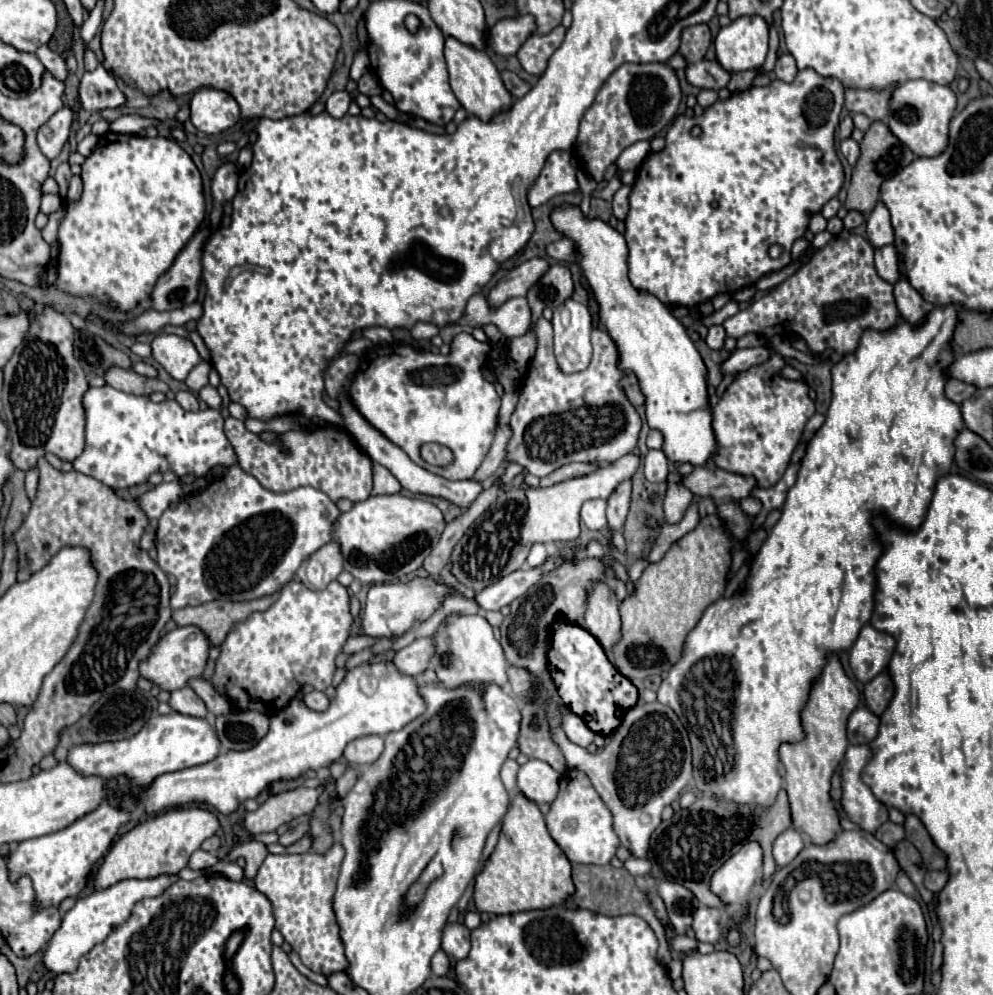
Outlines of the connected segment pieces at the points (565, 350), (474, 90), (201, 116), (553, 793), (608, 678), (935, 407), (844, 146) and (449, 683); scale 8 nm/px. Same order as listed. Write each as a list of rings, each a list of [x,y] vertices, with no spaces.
[[[567,299],[553,309],[555,357],[565,373],[583,371],[591,361],[591,315],[579,301]]]
[[[453,37],[445,39],[445,61],[447,61],[447,71],[449,71],[449,83],[459,99],[459,103],[467,109],[469,115],[477,115],[481,119],[489,119],[511,105],[511,95],[505,89],[501,75],[495,67],[495,63],[489,59],[485,51],[479,51],[471,45],[465,45]]]
[[[201,89],[189,103],[189,121],[207,135],[217,135],[239,121],[237,101],[219,89]]]
[[[529,759],[525,765],[521,765],[517,775],[517,785],[521,793],[539,803],[551,803],[557,797],[559,791],[559,773],[545,761]]]
[[[557,619],[553,623],[553,639],[549,639],[549,675],[567,709],[579,715],[595,733],[607,735],[619,723],[623,713],[639,699],[637,687],[625,679],[607,659],[601,643],[583,627]]]
[[[949,303],[945,307],[935,307],[925,315],[925,319],[915,327],[907,323],[905,319],[899,319],[895,327],[889,331],[873,331],[865,329],[865,333],[859,339],[857,351],[845,355],[833,369],[833,399],[825,417],[825,423],[821,429],[813,435],[813,439],[805,447],[805,457],[801,459],[801,467],[797,473],[795,485],[789,489],[785,505],[781,509],[781,519],[777,525],[769,531],[769,537],[761,545],[759,553],[753,559],[751,571],[745,579],[745,591],[735,593],[729,599],[719,599],[713,603],[703,617],[699,619],[697,627],[687,635],[681,659],[669,669],[669,675],[663,679],[659,691],[657,691],[657,701],[663,705],[669,705],[675,709],[677,717],[681,723],[687,727],[689,741],[693,747],[693,787],[701,793],[713,793],[723,799],[733,799],[735,803],[749,803],[757,807],[769,807],[773,805],[783,779],[779,777],[779,755],[777,749],[783,741],[801,741],[803,739],[803,729],[801,729],[801,719],[799,711],[805,707],[809,691],[813,681],[817,681],[821,667],[827,661],[827,655],[837,653],[841,649],[849,649],[861,627],[869,623],[871,611],[873,611],[873,591],[875,591],[875,577],[873,577],[873,567],[881,555],[881,543],[875,537],[875,529],[871,525],[873,517],[877,513],[885,513],[891,521],[901,523],[905,529],[917,529],[919,523],[925,517],[925,511],[931,503],[935,483],[941,475],[945,475],[953,463],[953,439],[957,439],[957,431],[965,427],[961,419],[961,407],[953,403],[951,399],[945,397],[945,383],[949,379],[949,365],[953,363],[953,351],[949,347],[949,341],[953,337],[953,329],[957,323],[959,309],[963,305],[959,303]]]
[[[849,137],[849,139],[841,141],[841,153],[849,161],[849,165],[855,165],[859,159],[859,145]]]
[[[451,613],[441,621],[431,639],[435,645],[435,653],[429,661],[429,667],[433,667],[445,687],[459,687],[465,683],[479,687],[487,683],[497,683],[499,687],[507,685],[507,661],[503,649],[493,635],[493,627],[483,615]]]

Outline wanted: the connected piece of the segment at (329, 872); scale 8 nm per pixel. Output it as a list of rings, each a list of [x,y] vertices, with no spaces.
[[[339,839],[325,853],[267,855],[253,879],[255,887],[273,903],[275,927],[281,931],[285,941],[309,969],[327,977],[339,971],[347,973],[349,969],[339,937],[339,925],[333,915],[333,893],[343,855],[345,849],[341,847]]]

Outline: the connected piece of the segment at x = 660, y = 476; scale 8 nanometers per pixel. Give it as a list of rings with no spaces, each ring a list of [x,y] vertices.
[[[651,449],[645,455],[645,477],[651,483],[663,483],[669,475],[669,461],[661,449]]]

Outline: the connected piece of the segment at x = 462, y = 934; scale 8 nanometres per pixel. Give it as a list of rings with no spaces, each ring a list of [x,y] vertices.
[[[447,923],[443,927],[441,949],[453,959],[465,959],[469,953],[469,929],[463,923]]]

